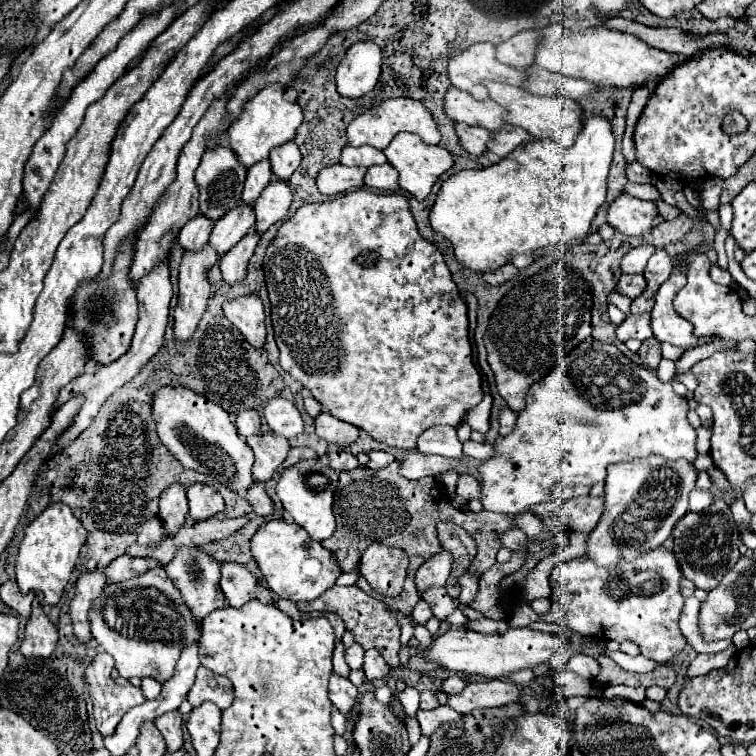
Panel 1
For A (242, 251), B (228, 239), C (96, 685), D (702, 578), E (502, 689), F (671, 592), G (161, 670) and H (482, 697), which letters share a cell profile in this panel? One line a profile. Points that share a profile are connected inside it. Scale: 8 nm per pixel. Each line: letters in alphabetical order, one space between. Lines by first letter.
A
B
C
D
E H
F
G

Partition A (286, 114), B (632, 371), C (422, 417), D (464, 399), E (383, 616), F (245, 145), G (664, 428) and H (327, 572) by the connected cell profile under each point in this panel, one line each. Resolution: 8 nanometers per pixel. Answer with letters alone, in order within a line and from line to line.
A F
B G
C D
E
H

